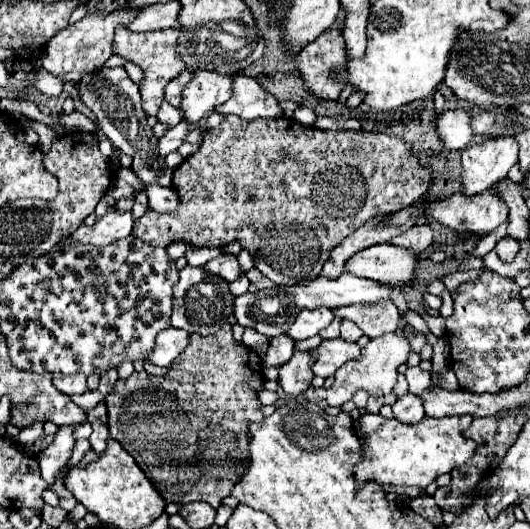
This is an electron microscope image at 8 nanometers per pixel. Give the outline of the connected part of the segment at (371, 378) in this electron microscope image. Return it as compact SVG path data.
M396 329L394 333L384 333L376 339L370 339L370 343L362 349L360 361L350 361L348 365L342 365L336 371L334 375L336 379L328 389L328 397L326 397L328 405L340 407L342 403L350 401L358 389L364 389L368 391L368 395L376 395L376 397L390 393L398 379L398 367L406 365L408 355L410 355L410 339L406 337L404 329Z

